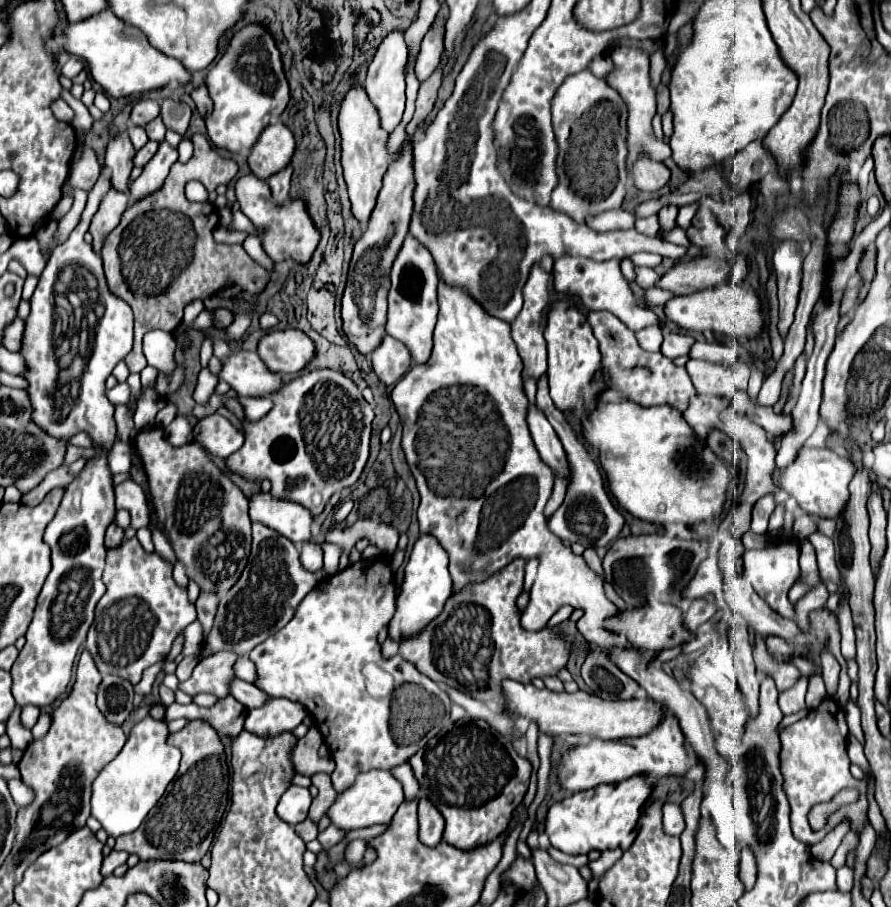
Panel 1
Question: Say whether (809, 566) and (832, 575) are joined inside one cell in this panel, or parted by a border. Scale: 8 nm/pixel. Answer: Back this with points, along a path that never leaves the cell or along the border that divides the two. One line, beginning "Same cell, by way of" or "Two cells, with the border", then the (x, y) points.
Two cells, with the border (806, 537), (812, 543), (814, 550), (816, 550), (816, 560), (818, 560), (818, 576), (820, 576), (820, 580), (822, 581)

